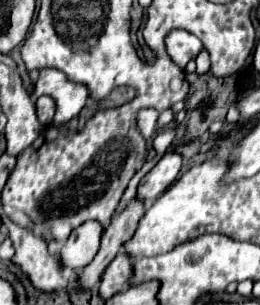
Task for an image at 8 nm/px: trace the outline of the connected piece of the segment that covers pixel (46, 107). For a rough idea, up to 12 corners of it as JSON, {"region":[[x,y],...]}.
{"region":[[50,96],[36,100],[38,120],[52,122],[56,102]]}

